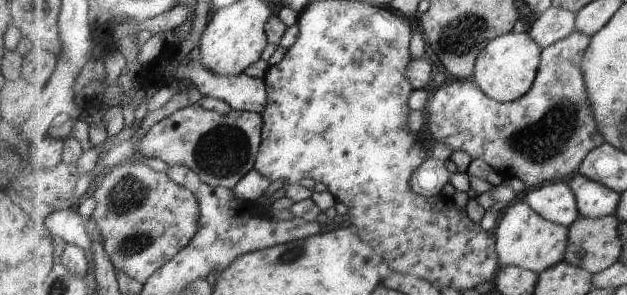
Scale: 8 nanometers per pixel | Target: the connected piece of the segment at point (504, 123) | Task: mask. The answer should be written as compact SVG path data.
M576 30L564 40L543 49L540 70L533 89L515 101L503 103L490 98L474 78L471 80L455 78L456 80L452 82L445 81L435 92L431 92L425 109L421 111L431 137L437 144L444 144L450 153L462 151L471 159L482 159L505 181L518 177L524 183L526 190L534 189L541 182L563 180L571 172L578 172L585 158L594 149L605 144L581 71L584 53L591 42L591 36Z

